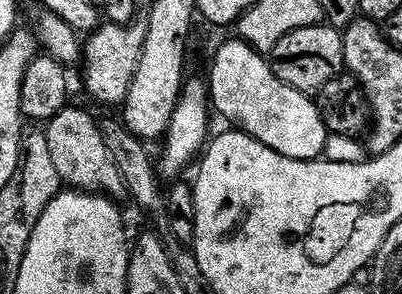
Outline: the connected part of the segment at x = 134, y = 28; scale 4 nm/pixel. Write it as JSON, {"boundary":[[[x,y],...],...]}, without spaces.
{"boundary":[[[136,16],[128,23],[103,21],[85,35],[80,46],[82,82],[96,101],[114,107],[125,102],[136,64],[140,60],[140,52],[144,48],[145,35],[146,19],[142,16]]]}

